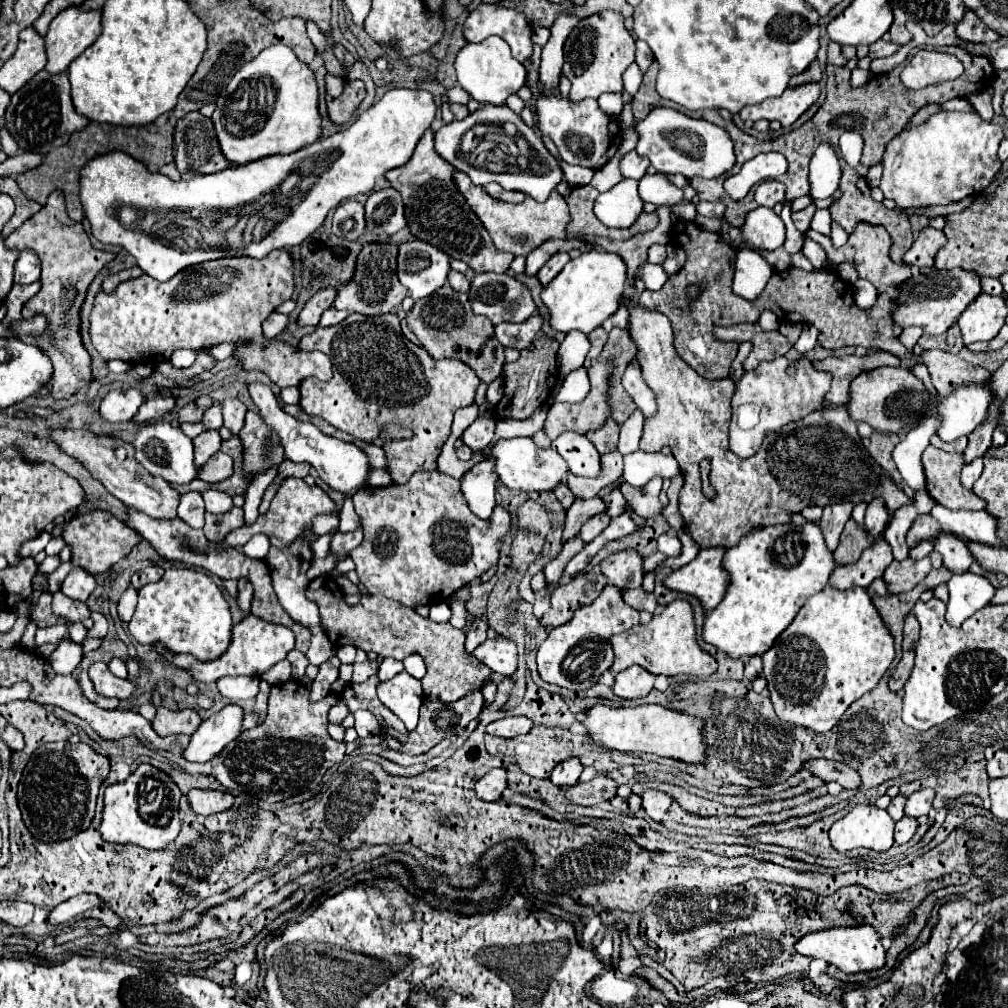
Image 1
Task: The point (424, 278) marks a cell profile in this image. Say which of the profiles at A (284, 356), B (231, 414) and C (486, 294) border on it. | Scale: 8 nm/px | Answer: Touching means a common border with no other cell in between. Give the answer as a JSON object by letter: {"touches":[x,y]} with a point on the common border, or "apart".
{"A":"apart","B":"apart","C":"apart"}

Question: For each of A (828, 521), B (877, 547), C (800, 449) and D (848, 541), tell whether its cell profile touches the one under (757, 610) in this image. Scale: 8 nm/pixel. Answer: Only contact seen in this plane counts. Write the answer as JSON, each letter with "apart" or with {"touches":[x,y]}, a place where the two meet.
{"A":{"touches":[824,537]},"B":{"touches":[830,574]},"C":{"touches":[756,529]},"D":{"touches":[834,558]}}

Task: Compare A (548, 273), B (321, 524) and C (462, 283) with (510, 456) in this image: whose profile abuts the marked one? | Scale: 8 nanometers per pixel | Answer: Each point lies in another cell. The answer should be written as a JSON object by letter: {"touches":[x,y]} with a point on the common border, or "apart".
{"A":"apart","B":"apart","C":"apart"}

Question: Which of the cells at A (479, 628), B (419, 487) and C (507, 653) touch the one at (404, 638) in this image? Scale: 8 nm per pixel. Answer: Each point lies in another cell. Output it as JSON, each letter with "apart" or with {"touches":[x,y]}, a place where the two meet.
{"A":{"touches":[465,645]},"B":{"touches":[392,599]},"C":{"touches":[484,663]}}

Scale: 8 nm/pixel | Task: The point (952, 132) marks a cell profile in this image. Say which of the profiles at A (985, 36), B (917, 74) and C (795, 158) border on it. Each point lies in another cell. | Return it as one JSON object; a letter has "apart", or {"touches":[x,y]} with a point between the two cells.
{"A":"apart","B":"apart","C":{"touches":[887,142]}}

